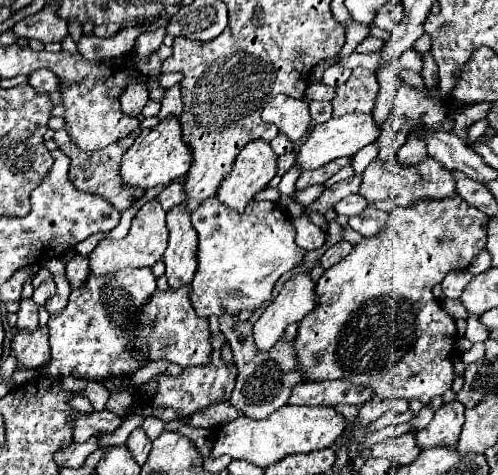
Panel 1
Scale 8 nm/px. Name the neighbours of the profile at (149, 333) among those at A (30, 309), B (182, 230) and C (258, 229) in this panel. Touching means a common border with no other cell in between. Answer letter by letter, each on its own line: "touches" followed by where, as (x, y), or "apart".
A: apart
B: touches (179, 287)
C: touches (193, 305)

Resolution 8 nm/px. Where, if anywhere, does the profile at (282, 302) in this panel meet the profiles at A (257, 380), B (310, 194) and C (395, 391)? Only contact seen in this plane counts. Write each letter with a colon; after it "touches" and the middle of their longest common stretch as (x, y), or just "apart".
A: touches (257, 347)
B: apart
C: touches (315, 305)

